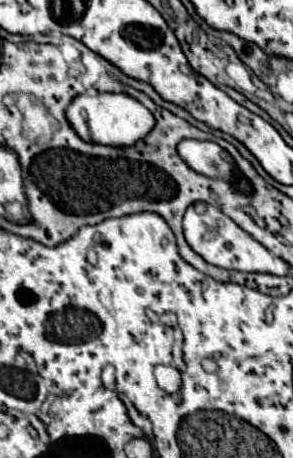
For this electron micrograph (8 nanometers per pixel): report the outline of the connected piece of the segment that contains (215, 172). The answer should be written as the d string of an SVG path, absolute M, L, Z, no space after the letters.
M183 140L177 146L179 156L199 174L211 178L231 178L231 162L227 152L213 141Z

